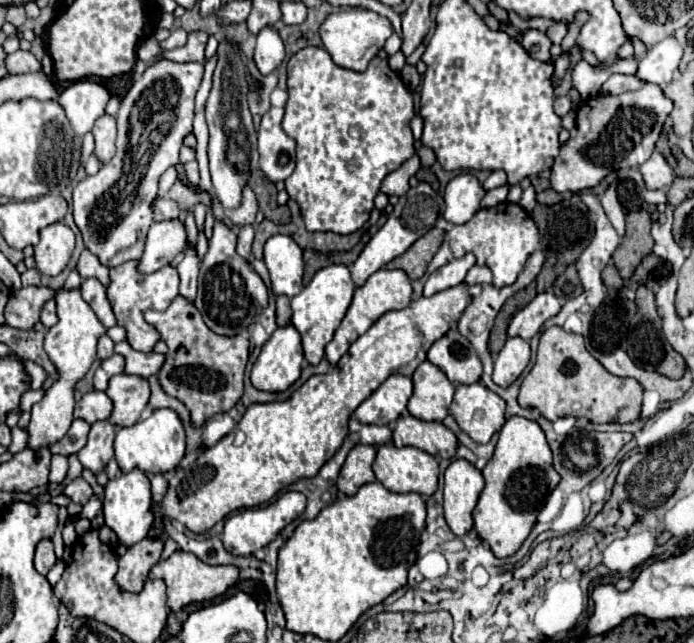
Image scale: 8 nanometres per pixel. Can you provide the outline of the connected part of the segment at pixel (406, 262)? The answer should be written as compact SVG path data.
M431 228L423 238L419 238L405 254L397 256L395 260L391 260L387 264L389 270L393 268L399 268L403 270L411 280L419 280L425 270L427 270L427 264L431 262L431 258L435 256L435 252L439 250L441 242L443 242L443 236L445 232L439 230L439 228Z

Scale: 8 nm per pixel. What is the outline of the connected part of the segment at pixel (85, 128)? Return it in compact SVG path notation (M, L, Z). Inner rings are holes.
M79 80L65 88L59 96L59 104L65 108L73 130L83 136L93 128L93 122L105 114L109 92L103 84L91 80Z

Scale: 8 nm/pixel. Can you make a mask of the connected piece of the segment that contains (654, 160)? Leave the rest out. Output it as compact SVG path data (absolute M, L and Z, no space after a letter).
M657 150L641 166L641 174L643 174L645 186L649 190L667 190L671 186L671 182L675 180L675 172L671 170L667 160Z

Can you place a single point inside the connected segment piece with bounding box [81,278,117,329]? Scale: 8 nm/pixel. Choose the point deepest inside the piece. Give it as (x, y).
(93, 291)

